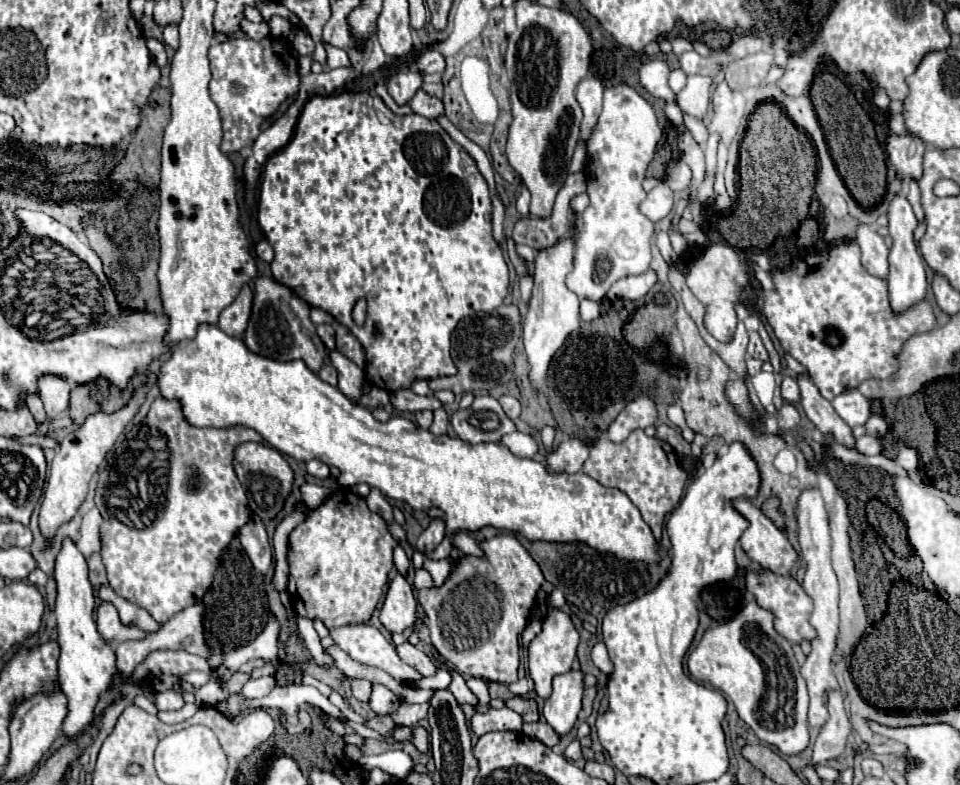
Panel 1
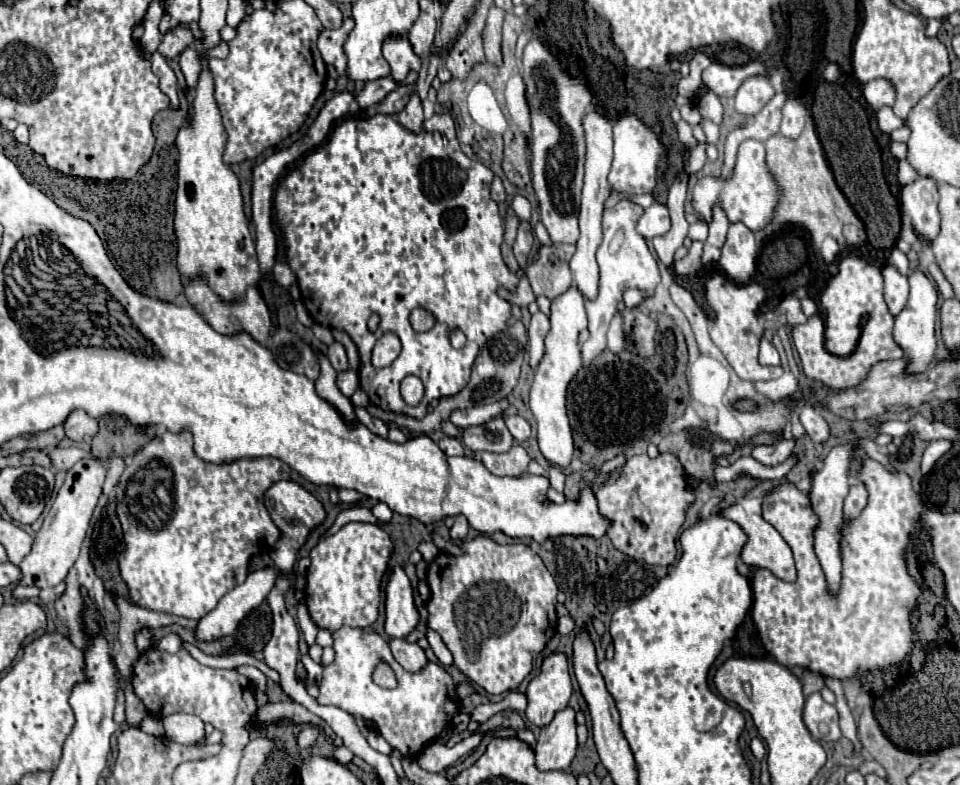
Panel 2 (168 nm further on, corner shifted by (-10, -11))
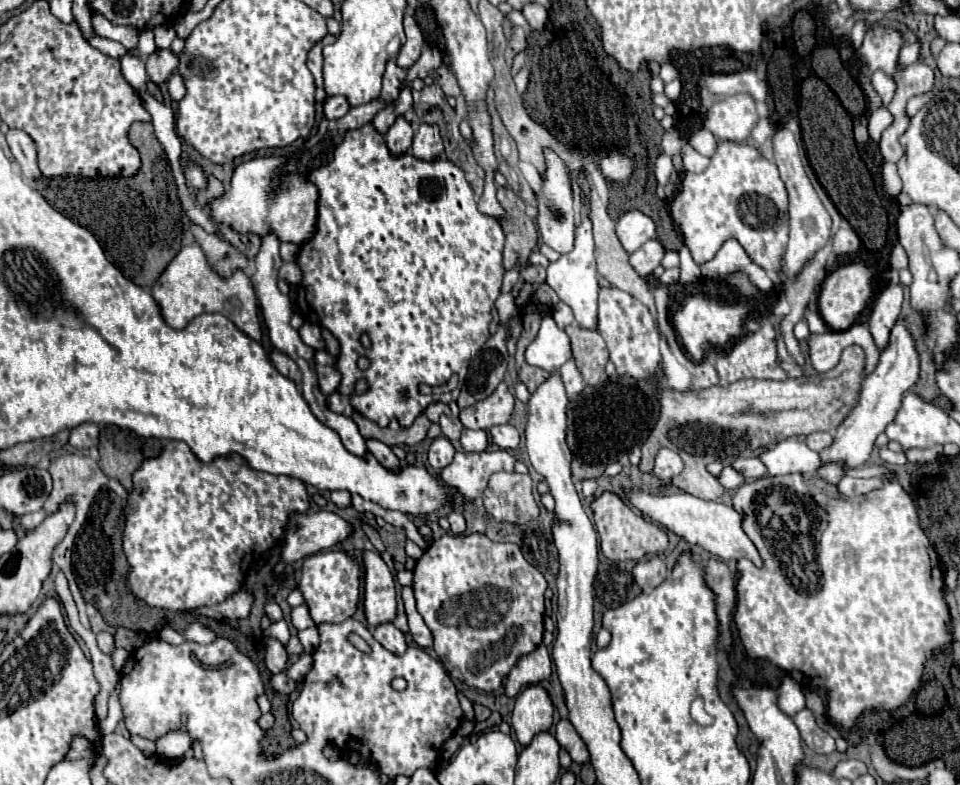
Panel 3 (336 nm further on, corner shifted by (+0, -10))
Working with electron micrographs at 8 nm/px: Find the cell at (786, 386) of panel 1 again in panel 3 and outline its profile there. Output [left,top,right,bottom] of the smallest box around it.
[806,431,832,451]

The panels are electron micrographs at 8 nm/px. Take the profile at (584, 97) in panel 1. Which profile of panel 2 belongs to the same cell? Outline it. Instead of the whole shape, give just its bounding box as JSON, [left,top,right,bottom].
[570,108,612,300]

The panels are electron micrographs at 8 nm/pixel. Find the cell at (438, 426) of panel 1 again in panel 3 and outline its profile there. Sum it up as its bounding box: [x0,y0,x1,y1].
[428,437,454,471]

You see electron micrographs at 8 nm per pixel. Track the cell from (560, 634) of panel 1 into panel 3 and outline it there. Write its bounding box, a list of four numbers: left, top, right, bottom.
[512,685,554,745]

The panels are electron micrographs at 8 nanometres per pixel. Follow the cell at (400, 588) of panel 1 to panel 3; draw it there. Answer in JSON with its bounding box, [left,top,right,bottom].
[364,551,396,627]

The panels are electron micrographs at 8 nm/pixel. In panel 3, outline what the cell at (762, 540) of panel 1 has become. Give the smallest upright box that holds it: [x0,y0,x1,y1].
[628,491,764,567]

